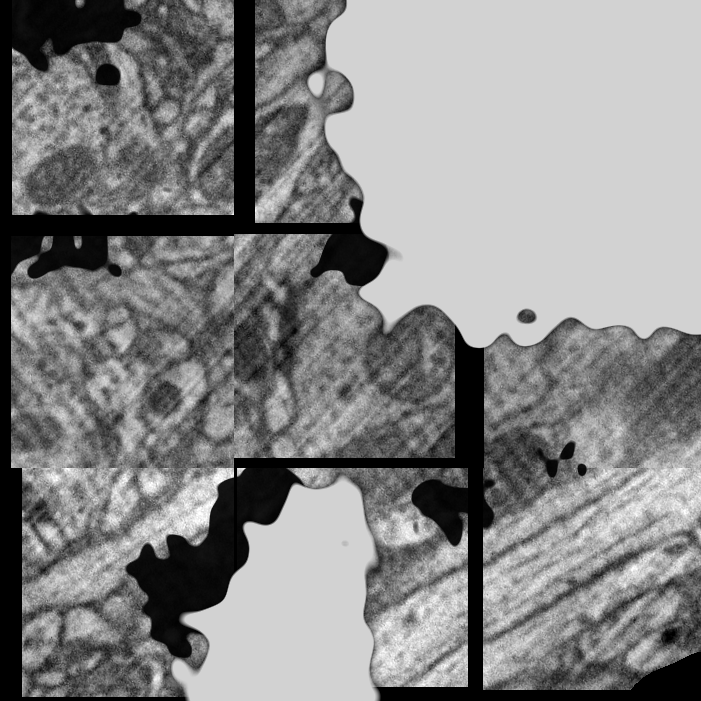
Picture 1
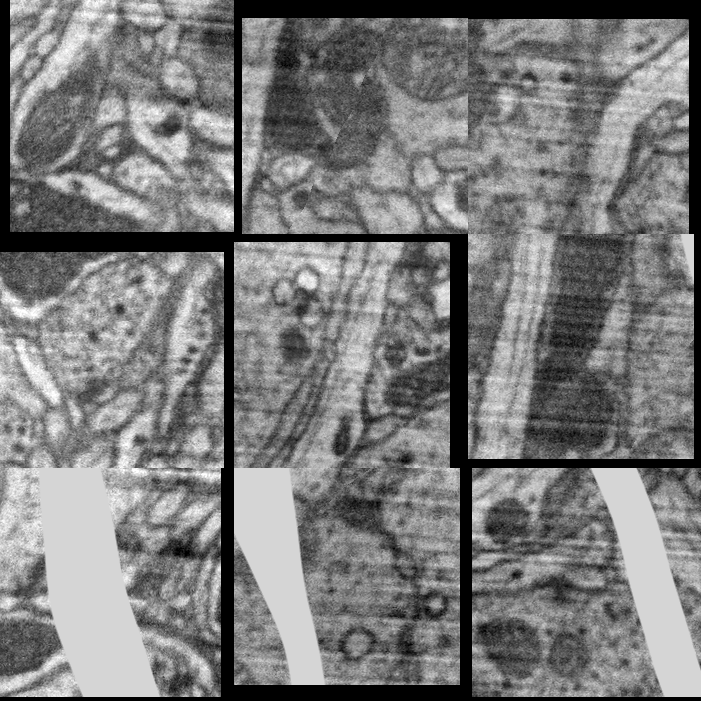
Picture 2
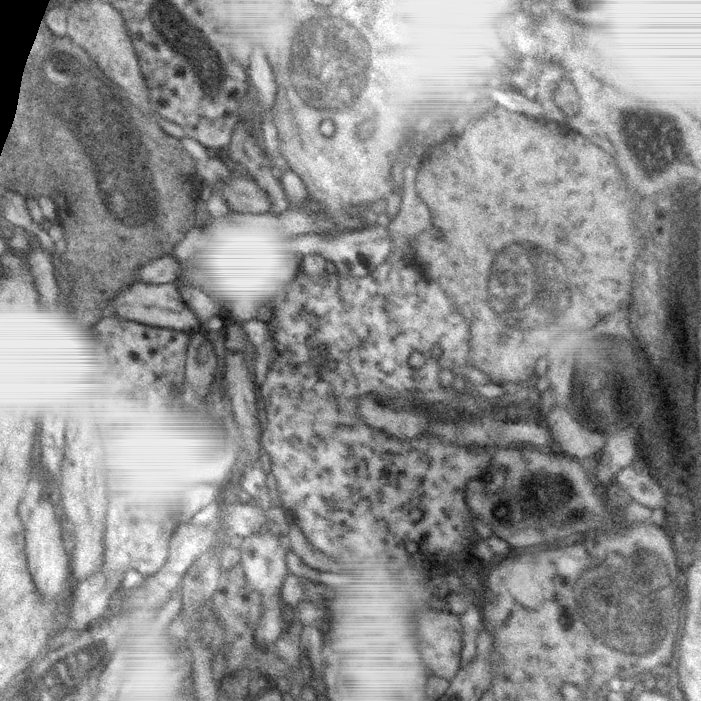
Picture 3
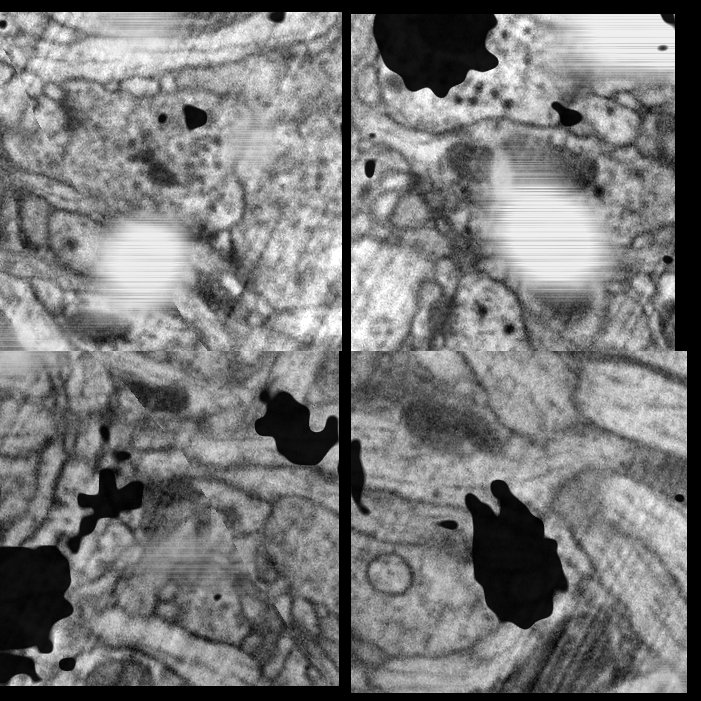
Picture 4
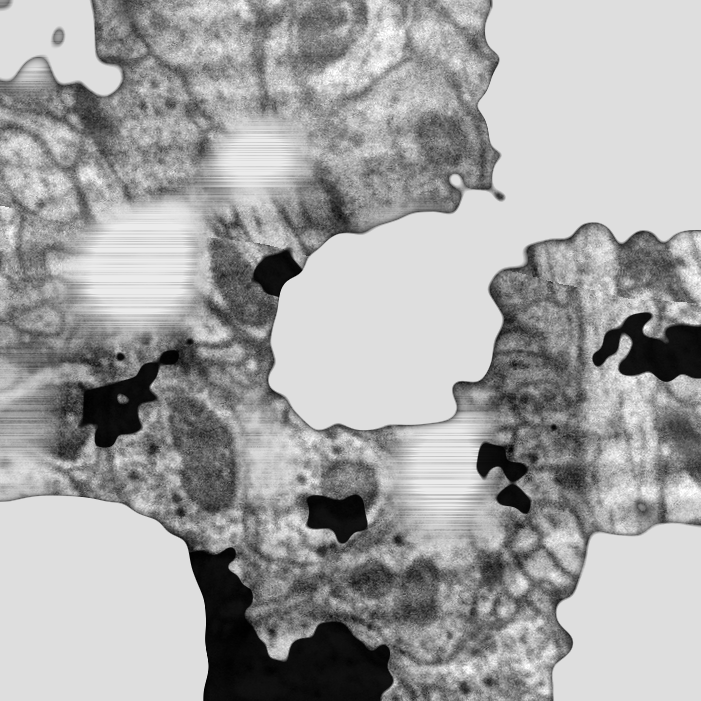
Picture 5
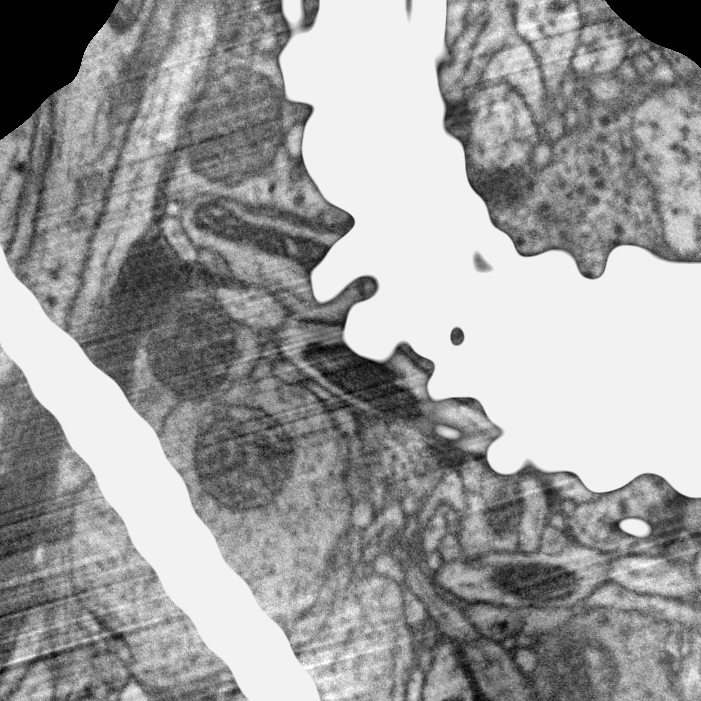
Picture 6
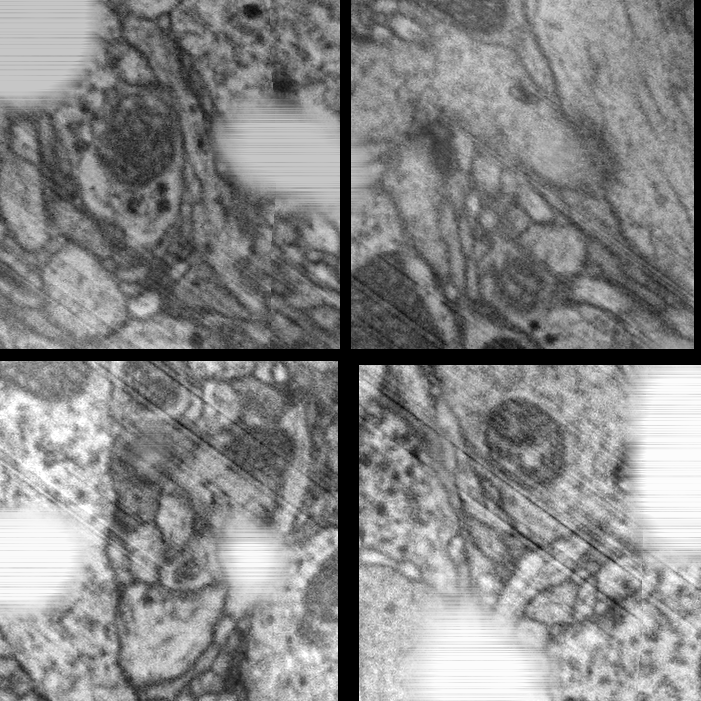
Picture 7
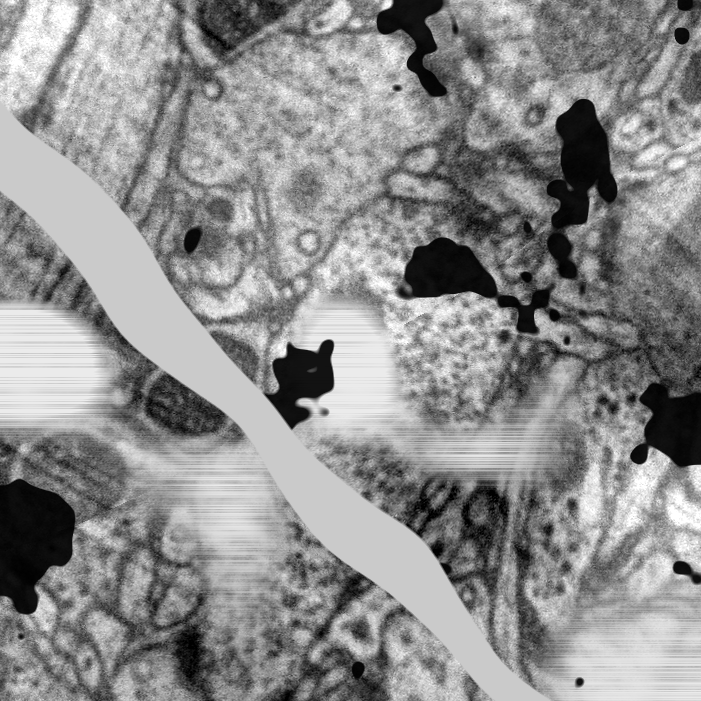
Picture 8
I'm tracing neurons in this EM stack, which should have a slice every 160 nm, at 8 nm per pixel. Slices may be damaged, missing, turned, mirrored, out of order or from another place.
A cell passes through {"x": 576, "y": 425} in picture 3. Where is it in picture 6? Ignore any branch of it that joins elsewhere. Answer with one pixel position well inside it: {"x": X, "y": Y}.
{"x": 252, "y": 306}

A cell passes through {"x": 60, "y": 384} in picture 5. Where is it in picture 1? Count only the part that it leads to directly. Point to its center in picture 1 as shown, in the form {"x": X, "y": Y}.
{"x": 135, "y": 164}

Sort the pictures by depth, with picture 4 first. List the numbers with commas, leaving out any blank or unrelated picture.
4, 5, 1, 2, 6, 3, 8, 7

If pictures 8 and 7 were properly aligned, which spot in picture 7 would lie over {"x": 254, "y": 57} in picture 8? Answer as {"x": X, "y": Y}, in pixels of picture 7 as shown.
{"x": 463, "y": 53}

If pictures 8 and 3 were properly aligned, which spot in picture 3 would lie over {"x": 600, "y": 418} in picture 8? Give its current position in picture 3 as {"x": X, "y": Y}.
{"x": 146, "y": 379}

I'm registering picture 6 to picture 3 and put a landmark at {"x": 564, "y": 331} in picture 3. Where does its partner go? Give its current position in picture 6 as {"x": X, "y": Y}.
{"x": 218, "y": 404}

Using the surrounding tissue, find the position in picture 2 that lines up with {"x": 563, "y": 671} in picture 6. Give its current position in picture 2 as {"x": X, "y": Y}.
{"x": 204, "y": 29}

